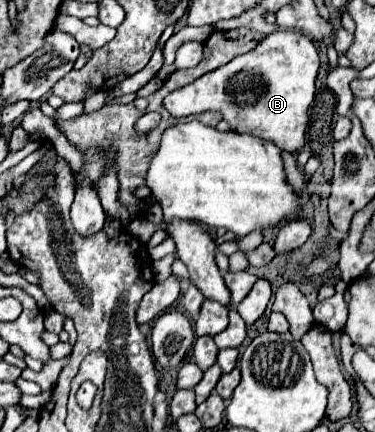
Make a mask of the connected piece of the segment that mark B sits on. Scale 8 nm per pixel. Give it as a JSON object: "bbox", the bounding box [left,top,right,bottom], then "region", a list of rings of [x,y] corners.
{"bbox":[163,30,319,152],"region":[[[277,30],[257,44],[255,50],[235,56],[229,64],[171,92],[163,100],[163,108],[175,118],[217,110],[233,132],[253,134],[275,142],[281,150],[297,152],[305,144],[309,126],[307,112],[315,98],[317,70],[319,56],[313,40],[297,30]]]}

